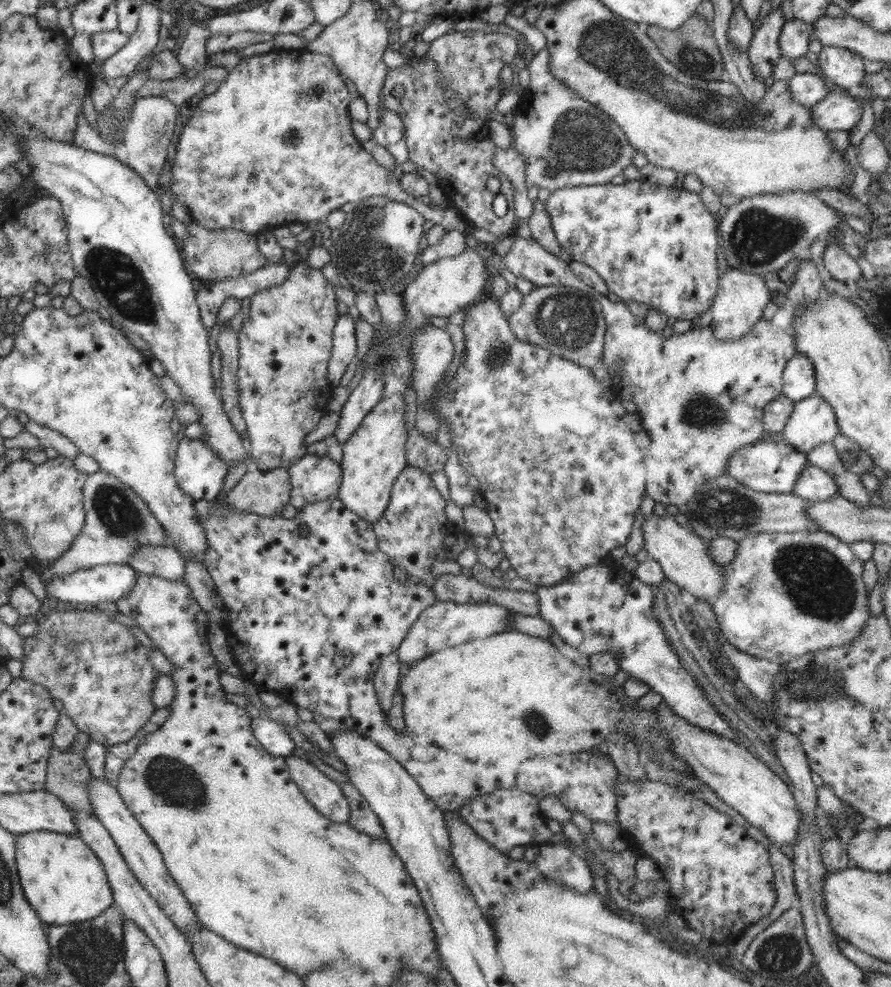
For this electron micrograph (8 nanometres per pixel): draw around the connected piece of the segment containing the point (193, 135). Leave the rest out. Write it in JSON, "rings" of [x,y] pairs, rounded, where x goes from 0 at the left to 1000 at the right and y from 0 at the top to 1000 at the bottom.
{"rings":[[[305,50],[299,55],[281,57],[269,62],[257,73],[254,81],[248,83],[245,91],[240,95],[226,96],[218,101],[219,112],[213,114],[213,122],[207,128],[201,138],[198,158],[195,158],[195,167],[193,168],[193,180],[191,193],[195,197],[195,203],[202,203],[215,219],[215,223],[233,230],[236,233],[247,233],[248,231],[260,231],[283,238],[304,233],[308,230],[324,229],[329,226],[357,226],[359,229],[363,223],[377,212],[382,212],[388,205],[400,206],[414,200],[432,198],[433,201],[444,205],[452,205],[462,211],[466,211],[478,223],[487,225],[501,233],[515,233],[526,238],[535,229],[525,225],[511,210],[496,212],[484,207],[478,208],[470,203],[470,199],[458,197],[449,186],[448,181],[441,173],[426,168],[418,161],[418,158],[405,148],[393,130],[393,117],[391,106],[397,101],[391,93],[388,83],[384,81],[383,74],[373,62],[373,59],[366,55],[355,55],[345,53],[341,50]]]}

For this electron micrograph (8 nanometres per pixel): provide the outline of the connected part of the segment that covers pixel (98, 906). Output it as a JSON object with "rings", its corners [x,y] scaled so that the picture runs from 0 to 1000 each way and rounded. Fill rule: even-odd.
{"rings":[[[38,842],[17,846],[17,854],[22,898],[34,918],[51,935],[67,938],[98,933],[128,918],[116,875],[89,847]]]}

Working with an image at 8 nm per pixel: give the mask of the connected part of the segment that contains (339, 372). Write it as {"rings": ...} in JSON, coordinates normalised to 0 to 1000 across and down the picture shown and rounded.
{"rings":[[[380,318],[374,332],[374,352],[367,373],[367,384],[374,392],[379,392],[386,383],[391,369],[400,363],[400,325],[392,318]]]}

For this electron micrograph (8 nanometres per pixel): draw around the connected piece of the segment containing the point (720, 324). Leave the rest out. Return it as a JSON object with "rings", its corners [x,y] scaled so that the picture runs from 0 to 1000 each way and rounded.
{"rings":[[[817,271],[806,283],[806,295],[796,312],[799,318],[797,329],[802,341],[808,347],[833,342],[855,323],[855,314],[864,305],[863,294],[854,279],[838,278],[834,274]]]}

